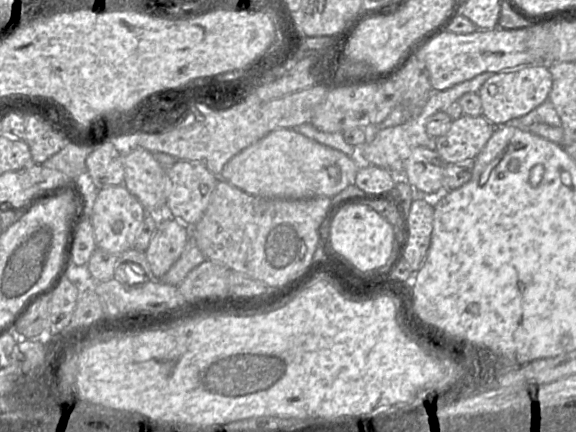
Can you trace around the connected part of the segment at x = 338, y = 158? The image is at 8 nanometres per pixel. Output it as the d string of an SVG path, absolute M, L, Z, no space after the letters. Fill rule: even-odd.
M276 129L231 158L219 178L257 198L333 198L349 185L355 184L360 167L359 150L358 157L351 158L293 129Z

